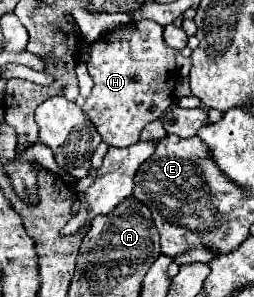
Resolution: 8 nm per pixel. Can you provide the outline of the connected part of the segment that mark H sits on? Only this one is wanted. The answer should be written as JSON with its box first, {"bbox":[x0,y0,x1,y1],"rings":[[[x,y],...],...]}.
{"bbox":[82,19,178,147],"rings":[[[142,19],[106,33],[94,43],[88,59],[88,73],[94,89],[82,111],[94,123],[102,141],[114,147],[128,147],[138,141],[140,131],[150,121],[156,121],[172,103],[174,85],[178,79],[176,49],[170,49],[162,39],[162,25]]]}

